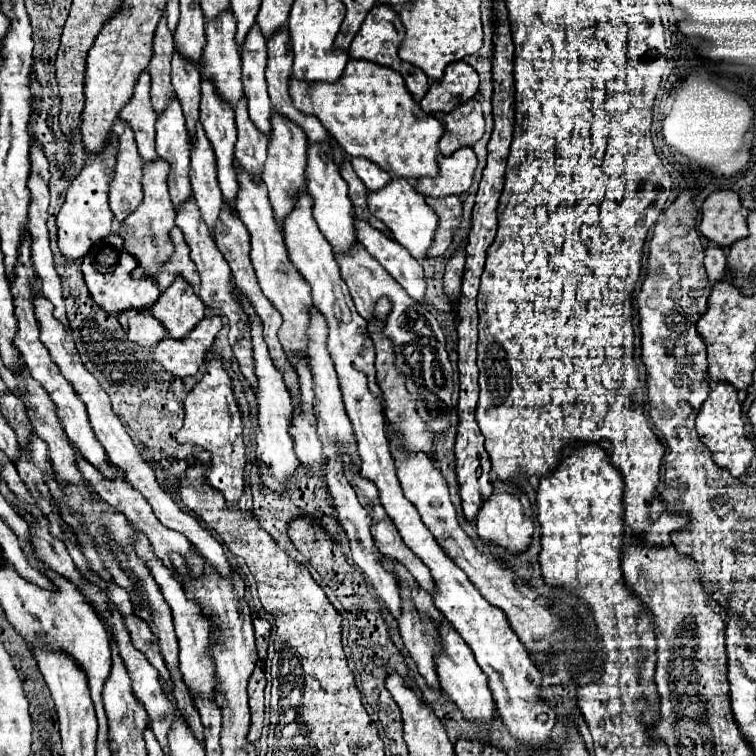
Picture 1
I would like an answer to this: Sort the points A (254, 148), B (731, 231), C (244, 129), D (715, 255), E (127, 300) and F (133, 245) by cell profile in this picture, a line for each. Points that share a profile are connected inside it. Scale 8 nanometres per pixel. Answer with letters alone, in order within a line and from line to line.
A C
B
D
E
F

